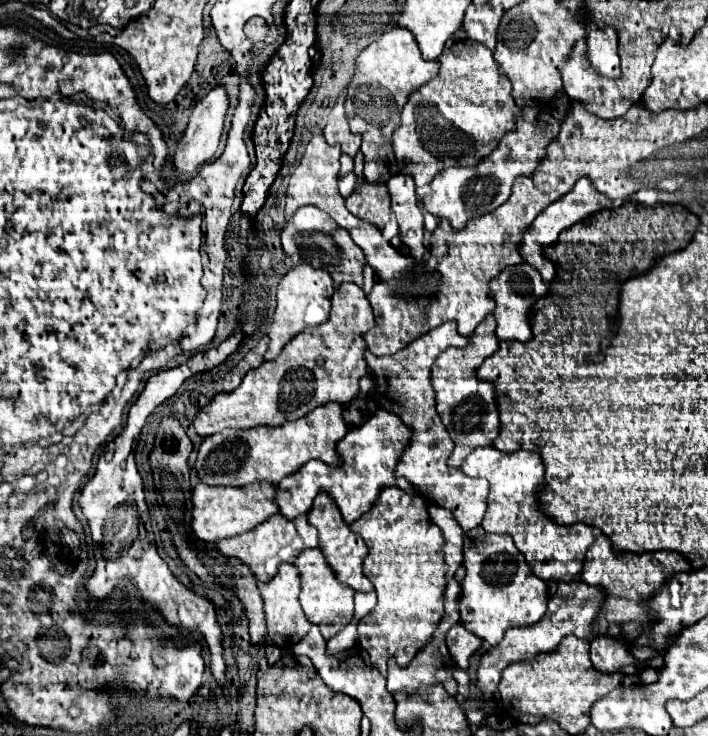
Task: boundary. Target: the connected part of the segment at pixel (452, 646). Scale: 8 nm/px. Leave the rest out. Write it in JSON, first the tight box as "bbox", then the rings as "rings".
{"bbox":[447,622,483,670],"rings":[[[457,622],[449,632],[447,632],[447,646],[449,646],[449,652],[455,660],[455,664],[461,668],[461,670],[467,670],[469,668],[469,658],[481,648],[483,640],[475,634],[471,634],[461,622]]]}

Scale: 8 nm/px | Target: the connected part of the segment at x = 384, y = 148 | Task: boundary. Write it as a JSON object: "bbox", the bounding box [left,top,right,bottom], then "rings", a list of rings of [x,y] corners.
{"bbox":[345,26,439,182],"rings":[[[395,26],[357,56],[355,74],[361,76],[361,82],[357,82],[359,90],[353,82],[349,84],[347,90],[353,90],[355,96],[347,96],[345,114],[351,130],[363,136],[361,150],[365,156],[365,180],[385,182],[400,172],[395,154],[391,154],[391,134],[395,126],[399,126],[399,114],[407,102],[407,94],[411,94],[411,90],[419,90],[419,86],[439,74],[439,60],[423,60],[415,36],[409,30]]]}

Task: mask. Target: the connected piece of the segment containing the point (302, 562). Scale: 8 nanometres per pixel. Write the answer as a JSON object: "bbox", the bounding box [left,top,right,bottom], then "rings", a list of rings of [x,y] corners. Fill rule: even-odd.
{"bbox":[295,548,355,640],"rings":[[[319,548],[303,550],[299,554],[299,558],[295,560],[295,566],[299,568],[299,574],[301,574],[301,596],[299,596],[299,602],[303,606],[303,612],[307,614],[307,618],[313,624],[321,626],[323,638],[329,640],[339,630],[343,630],[347,624],[351,624],[355,590],[351,590],[351,586],[347,588],[347,584],[337,580],[335,572],[331,570],[331,564],[325,560],[325,556],[323,556],[323,552]]]}

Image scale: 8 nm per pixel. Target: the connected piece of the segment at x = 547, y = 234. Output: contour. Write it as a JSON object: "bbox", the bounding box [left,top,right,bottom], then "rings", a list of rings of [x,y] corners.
{"bbox":[519,178,613,286],"rings":[[[581,178],[581,180],[573,186],[571,192],[567,192],[563,198],[559,198],[559,200],[555,200],[551,206],[547,206],[547,208],[535,218],[535,222],[527,228],[527,232],[523,234],[523,240],[521,240],[521,244],[519,244],[521,256],[525,258],[527,264],[531,264],[535,270],[539,270],[543,282],[549,286],[549,284],[551,284],[551,278],[555,278],[555,264],[553,264],[547,256],[543,256],[543,248],[553,246],[553,244],[557,242],[557,236],[559,236],[563,230],[571,228],[573,224],[577,224],[577,222],[589,218],[591,214],[595,214],[595,212],[599,212],[599,210],[609,210],[611,206],[613,206],[613,202],[611,202],[607,196],[603,196],[601,192],[597,192],[597,190],[593,188],[593,184],[591,184],[587,178]]]}

